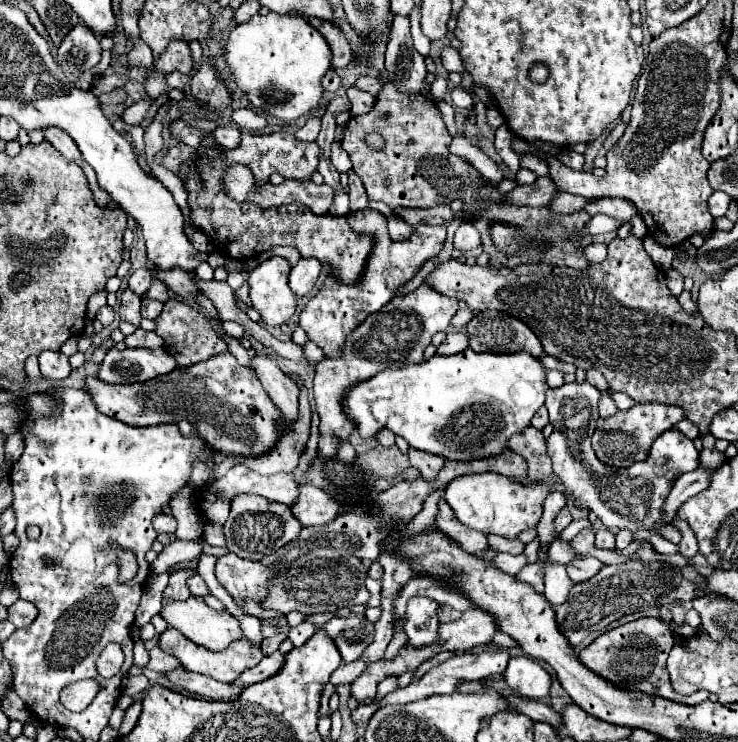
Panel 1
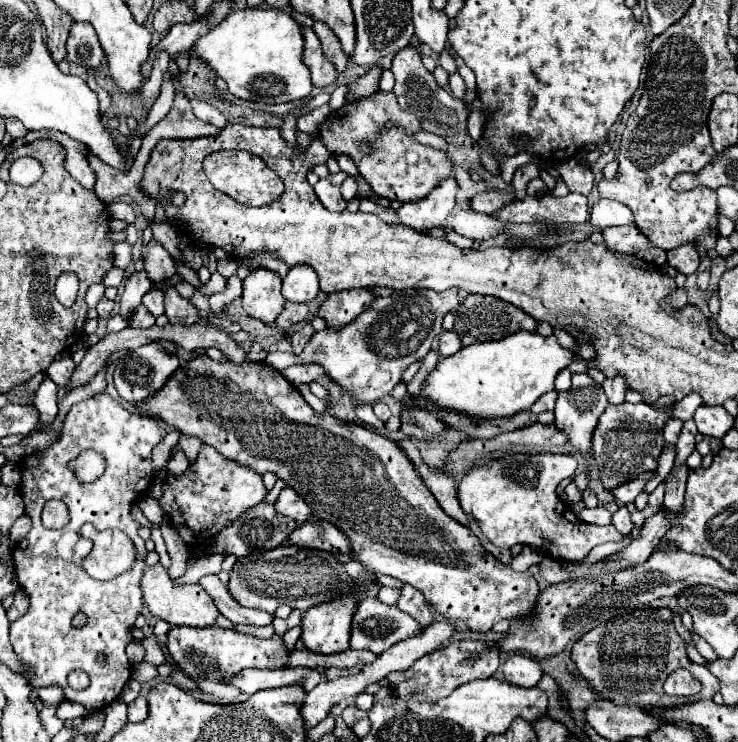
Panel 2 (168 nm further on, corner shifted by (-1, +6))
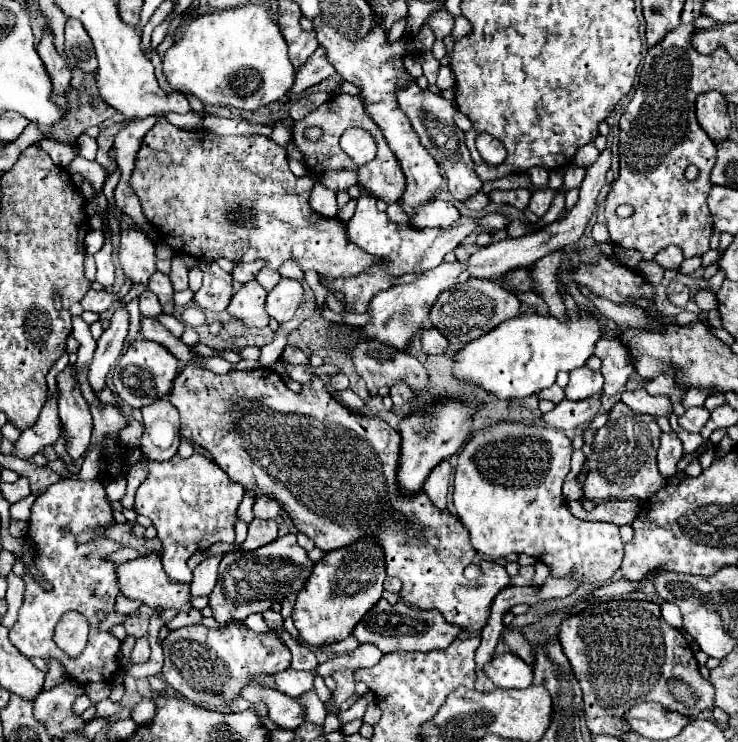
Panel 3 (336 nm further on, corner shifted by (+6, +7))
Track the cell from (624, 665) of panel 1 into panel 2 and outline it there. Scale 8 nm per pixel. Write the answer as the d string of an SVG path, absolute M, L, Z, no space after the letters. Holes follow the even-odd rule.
M638 609L606 625L598 625L588 631L572 647L572 661L576 663L580 675L590 683L598 697L608 699L616 705L638 705L638 707L672 707L694 703L700 699L712 699L718 691L718 679L702 665L696 665L686 655L686 643L676 633L672 623L670 609ZM678 667L690 669L692 675L698 675L702 689L686 701L678 701L672 695L666 695L662 689L664 679Z

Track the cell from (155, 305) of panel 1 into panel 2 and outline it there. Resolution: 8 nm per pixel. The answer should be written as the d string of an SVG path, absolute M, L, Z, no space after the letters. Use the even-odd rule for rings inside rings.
M150 289L150 293L146 293L146 297L142 297L142 305L154 315L162 315L164 313L164 291L160 289Z

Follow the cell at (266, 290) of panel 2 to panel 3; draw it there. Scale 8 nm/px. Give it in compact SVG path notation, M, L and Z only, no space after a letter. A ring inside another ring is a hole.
M245 282L231 298L227 312L243 322L247 328L265 328L269 324L269 316L265 312L267 290L257 282Z

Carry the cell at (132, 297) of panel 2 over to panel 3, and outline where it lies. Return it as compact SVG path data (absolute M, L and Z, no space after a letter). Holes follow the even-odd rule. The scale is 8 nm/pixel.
M121 308L113 314L111 326L97 340L95 356L93 356L93 362L87 372L87 380L89 380L89 386L93 388L93 392L101 392L105 388L105 378L123 350L127 330L129 330L129 312Z

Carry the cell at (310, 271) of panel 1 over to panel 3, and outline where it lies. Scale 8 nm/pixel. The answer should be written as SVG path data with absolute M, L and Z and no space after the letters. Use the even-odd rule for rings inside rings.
M281 278L281 282L267 296L267 314L279 324L287 322L293 318L301 302L303 302L301 284L291 278Z

